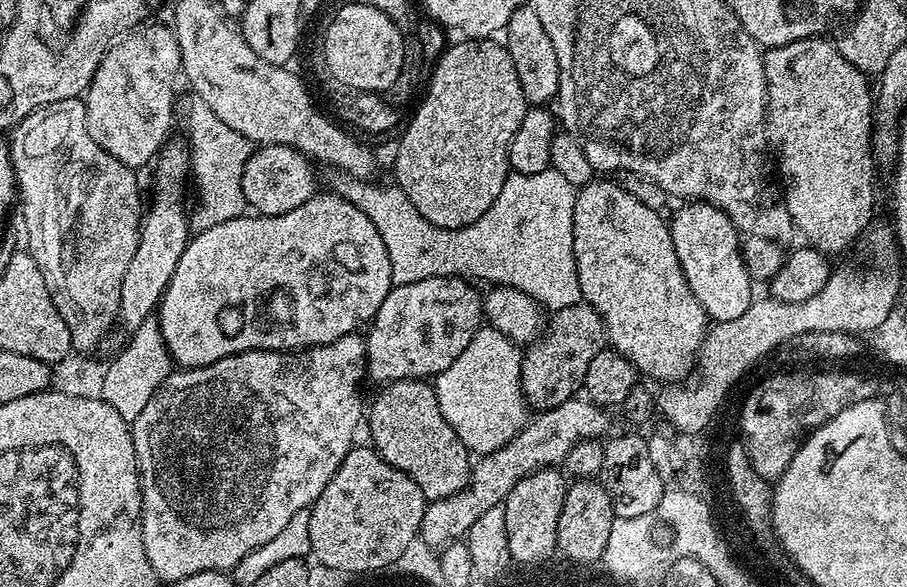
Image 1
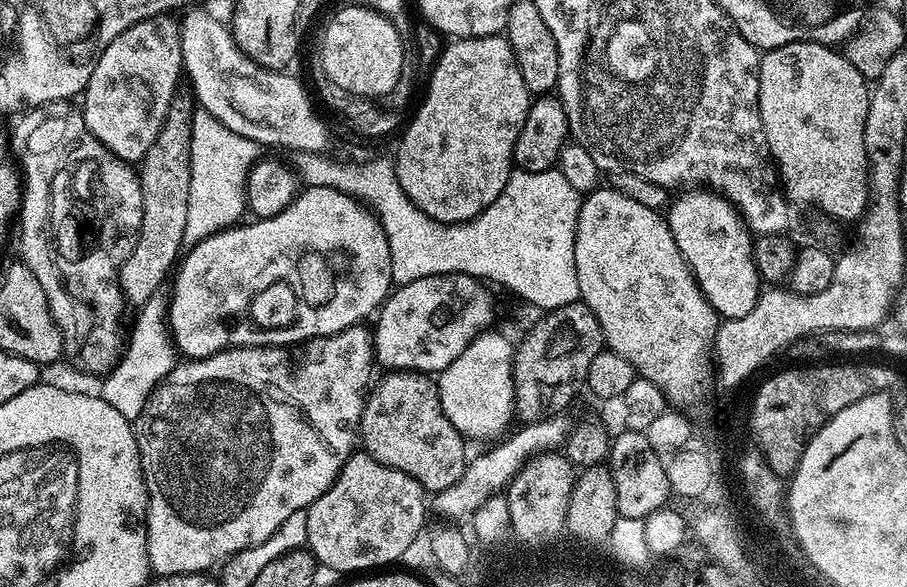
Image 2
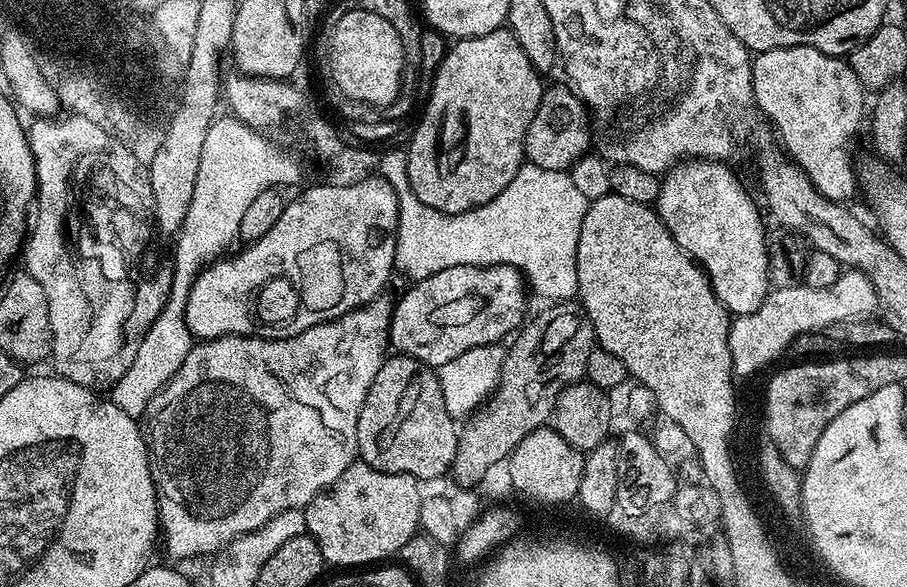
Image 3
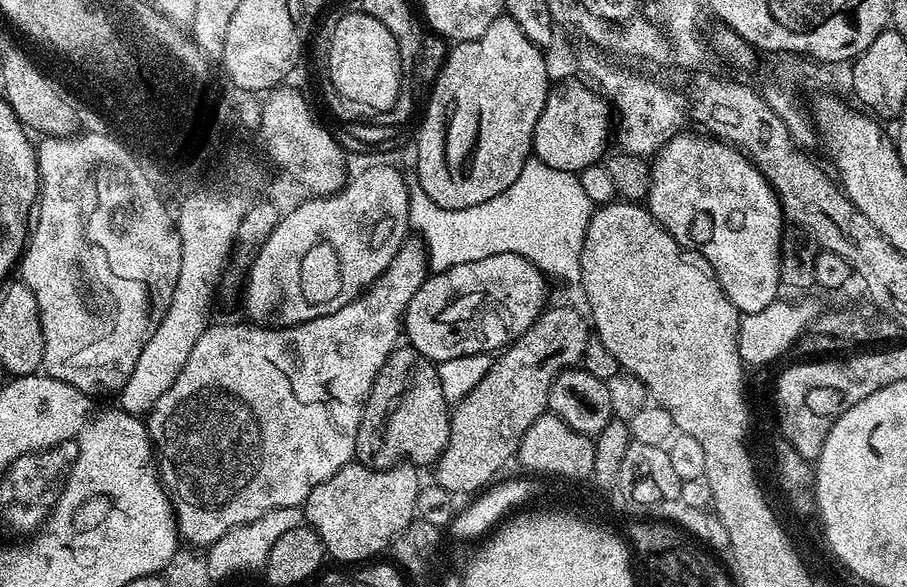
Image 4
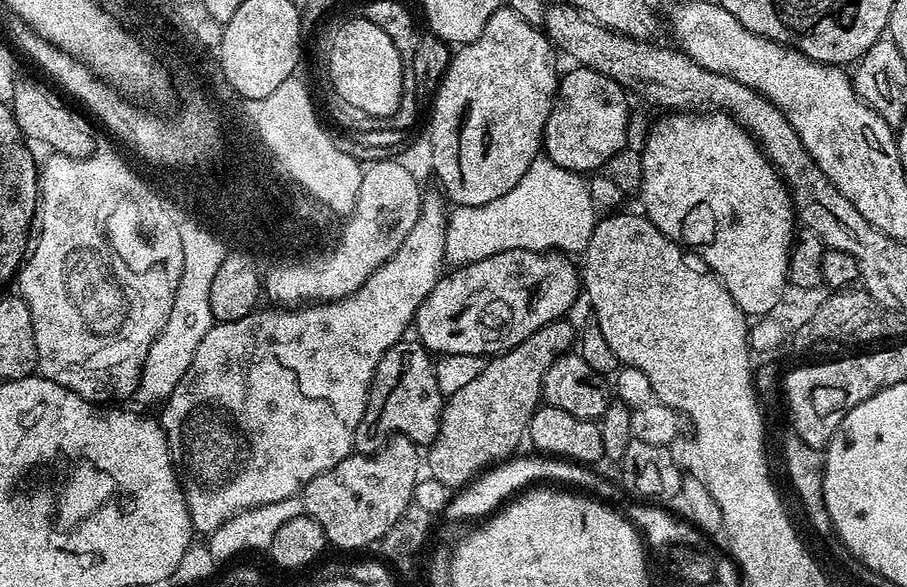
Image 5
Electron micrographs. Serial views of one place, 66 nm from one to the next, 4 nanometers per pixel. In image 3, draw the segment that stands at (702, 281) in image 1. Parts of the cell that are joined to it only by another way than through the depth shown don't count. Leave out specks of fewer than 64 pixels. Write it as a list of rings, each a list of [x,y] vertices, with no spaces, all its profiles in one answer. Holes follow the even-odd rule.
[[[693,160],[669,168],[660,181],[660,196],[654,207],[659,212],[666,230],[670,230],[674,242],[678,242],[683,252],[687,252],[708,273],[714,294],[733,317],[738,317],[758,310],[769,294],[768,238],[764,220],[760,217],[751,194],[728,167],[724,162]]]

